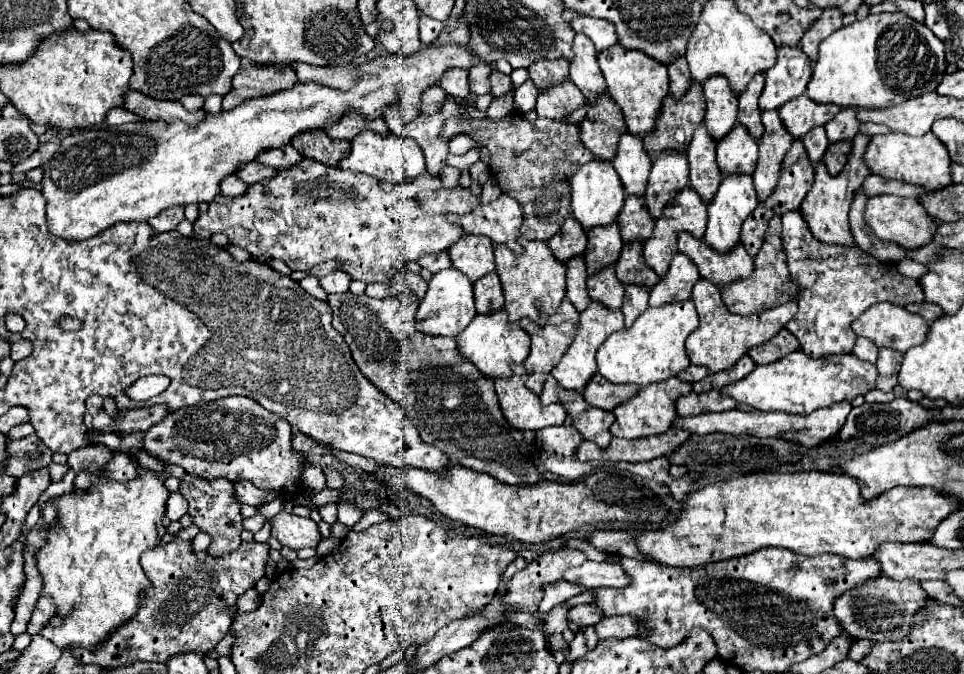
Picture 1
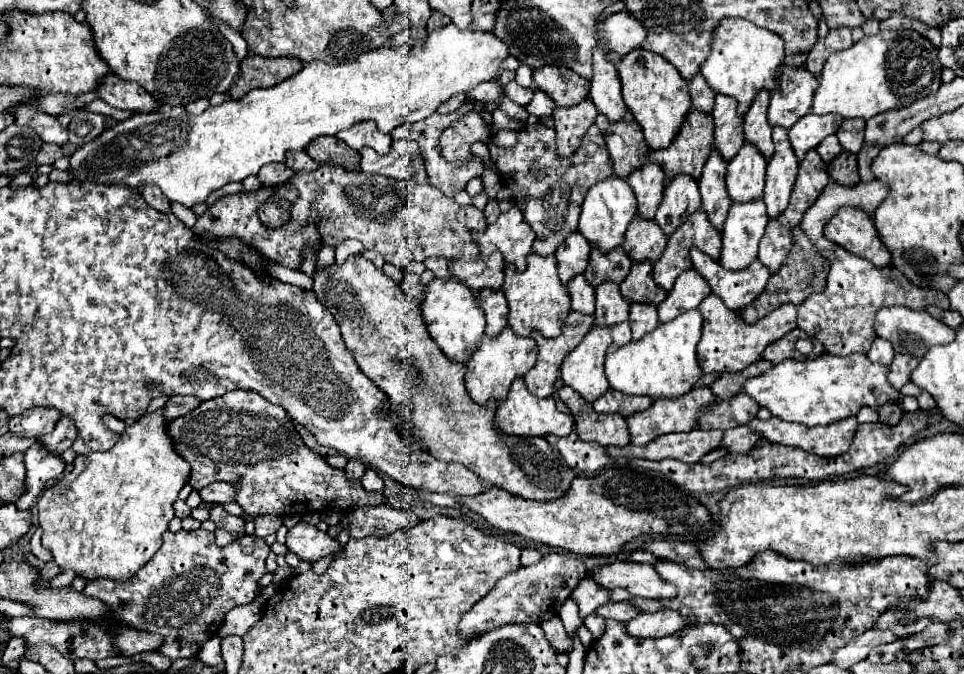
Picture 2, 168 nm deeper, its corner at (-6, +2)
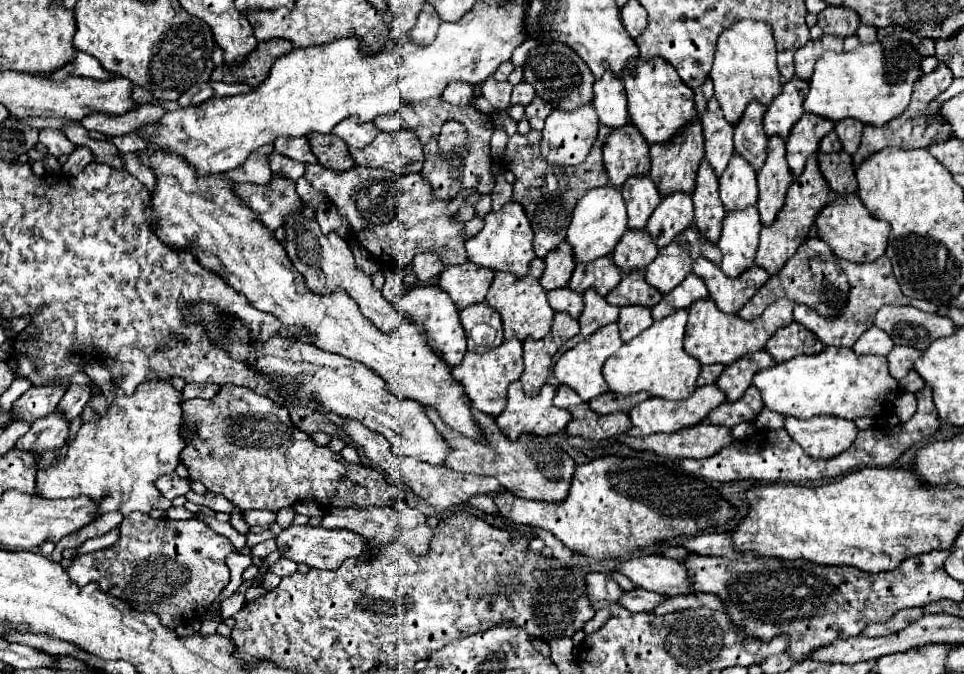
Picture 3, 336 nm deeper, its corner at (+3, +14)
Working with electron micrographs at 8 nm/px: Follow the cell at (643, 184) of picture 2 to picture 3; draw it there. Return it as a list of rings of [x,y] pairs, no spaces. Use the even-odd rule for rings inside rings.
[[[649,176],[629,178],[627,184],[621,188],[627,206],[627,228],[629,230],[643,230],[649,216],[661,202],[661,194],[657,192],[653,180]]]

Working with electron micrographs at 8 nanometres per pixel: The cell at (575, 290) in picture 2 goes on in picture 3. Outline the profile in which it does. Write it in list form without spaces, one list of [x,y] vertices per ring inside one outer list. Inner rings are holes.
[[[559,288],[549,292],[549,306],[555,312],[567,312],[571,318],[579,318],[583,310],[583,296],[575,294],[569,288]]]

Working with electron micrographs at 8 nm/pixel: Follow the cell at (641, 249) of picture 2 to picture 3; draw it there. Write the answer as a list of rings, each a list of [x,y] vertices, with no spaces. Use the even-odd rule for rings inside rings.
[[[627,230],[625,238],[613,252],[613,262],[617,268],[621,268],[623,274],[631,274],[633,270],[645,270],[657,256],[657,252],[657,246],[645,230]]]

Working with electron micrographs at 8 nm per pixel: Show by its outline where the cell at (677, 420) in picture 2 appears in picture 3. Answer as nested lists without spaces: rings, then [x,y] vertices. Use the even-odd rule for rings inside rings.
[[[715,384],[697,388],[695,394],[693,394],[691,398],[687,398],[687,400],[677,400],[677,402],[673,402],[673,400],[661,400],[661,398],[647,398],[645,402],[641,402],[639,406],[635,406],[635,408],[629,412],[629,418],[631,418],[631,422],[633,422],[633,428],[631,428],[629,434],[631,434],[631,436],[649,436],[649,434],[657,434],[657,432],[667,432],[667,434],[671,434],[671,432],[679,432],[679,430],[683,430],[683,428],[697,426],[697,424],[701,424],[701,422],[707,418],[707,414],[709,414],[713,408],[721,406],[723,402],[727,402],[727,396],[725,396]]]

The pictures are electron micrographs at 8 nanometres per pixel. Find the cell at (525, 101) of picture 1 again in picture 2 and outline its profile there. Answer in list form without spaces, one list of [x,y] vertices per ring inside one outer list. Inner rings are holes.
[[[534,90],[534,98],[530,100],[530,106],[526,106],[526,110],[538,118],[544,118],[544,116],[552,116],[554,112],[554,100],[546,94],[542,94],[542,90]]]

